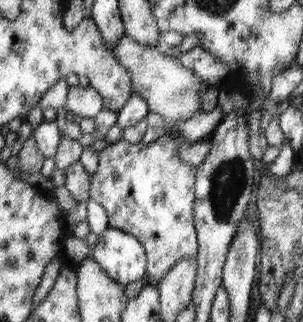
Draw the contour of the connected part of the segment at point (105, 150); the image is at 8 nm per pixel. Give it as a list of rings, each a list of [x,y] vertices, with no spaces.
[[[173,131],[161,135],[161,137],[148,144],[143,142],[130,143],[123,139],[116,143],[99,142],[99,144],[100,146],[97,148],[95,148],[94,145],[87,148],[95,149],[95,151],[97,151],[97,157],[99,157],[97,172],[91,175],[91,200],[99,202],[99,204],[105,208],[105,211],[107,211],[107,217],[109,217],[109,220],[107,220],[108,227],[127,231],[127,233],[135,235],[135,237],[140,239],[144,245],[144,250],[147,252],[147,271],[149,278],[151,278],[151,282],[157,283],[183,258],[192,258],[199,252],[199,232],[196,230],[196,167],[187,164],[187,162],[183,162],[183,160],[179,158],[179,154],[175,152],[177,142],[175,142]]]

